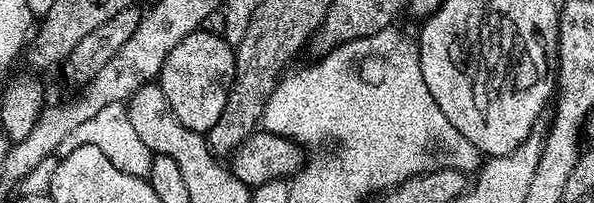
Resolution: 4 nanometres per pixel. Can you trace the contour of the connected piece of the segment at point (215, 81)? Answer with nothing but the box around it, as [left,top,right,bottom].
[157,28,234,135]

